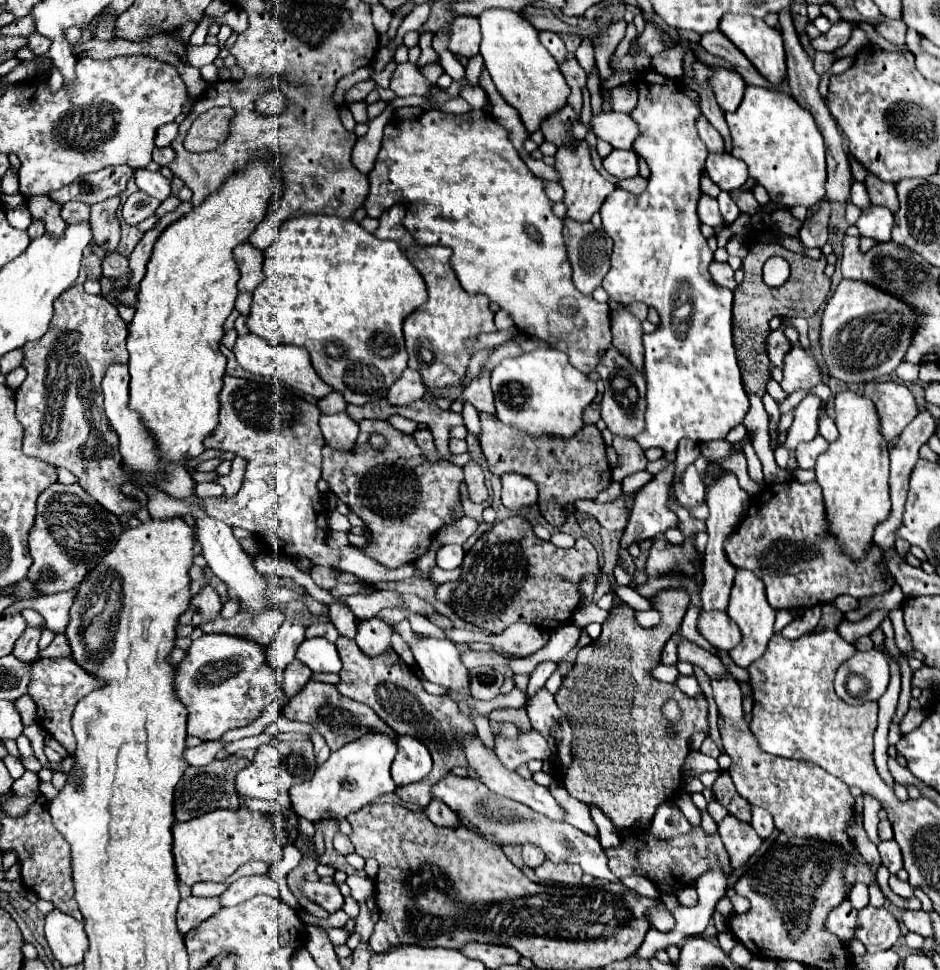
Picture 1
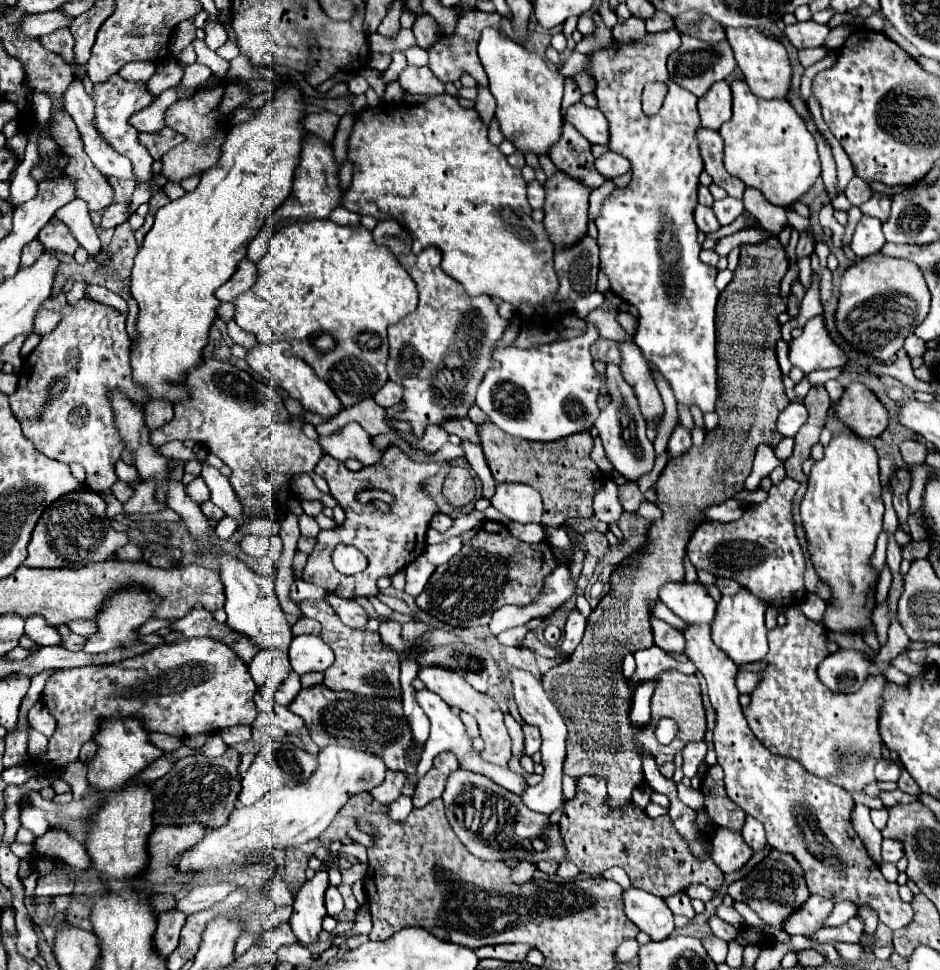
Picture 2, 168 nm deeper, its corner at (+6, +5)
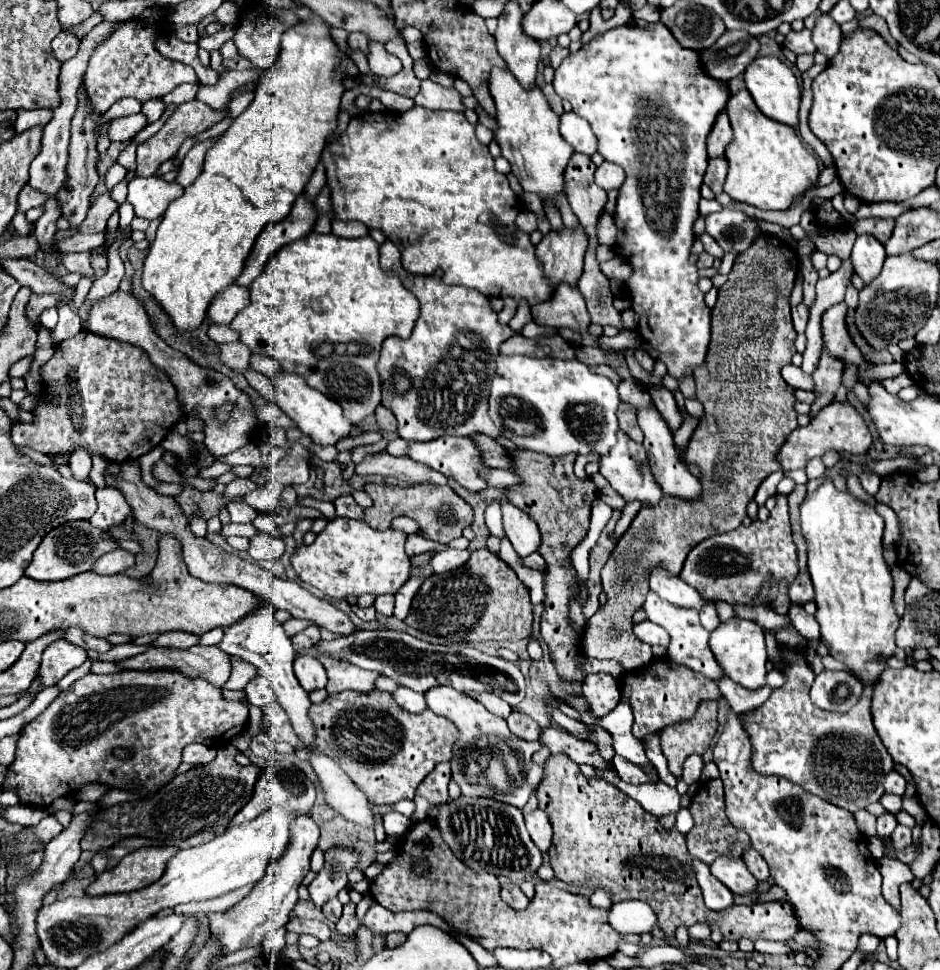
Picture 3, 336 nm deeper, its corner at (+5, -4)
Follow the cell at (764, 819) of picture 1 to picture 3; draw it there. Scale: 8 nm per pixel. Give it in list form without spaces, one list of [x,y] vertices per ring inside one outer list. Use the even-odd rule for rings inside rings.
[[[748,847],[748,849],[744,851],[742,859],[744,859],[744,863],[748,865],[750,873],[752,873],[758,881],[766,881],[766,879],[770,877],[770,873],[768,873],[768,863],[764,861],[764,857],[762,857],[754,847]]]

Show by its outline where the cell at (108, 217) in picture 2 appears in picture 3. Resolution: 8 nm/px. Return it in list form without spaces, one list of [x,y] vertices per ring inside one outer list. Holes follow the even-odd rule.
[[[80,233],[58,243],[56,251],[92,251],[104,243],[104,237],[106,237],[104,233],[92,233],[92,235]]]

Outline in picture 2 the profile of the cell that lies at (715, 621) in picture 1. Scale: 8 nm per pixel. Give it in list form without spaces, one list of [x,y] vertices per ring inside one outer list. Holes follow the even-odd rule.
[[[667,582],[659,590],[661,602],[671,608],[687,624],[711,624],[715,616],[715,600],[707,594],[707,588],[699,582]]]

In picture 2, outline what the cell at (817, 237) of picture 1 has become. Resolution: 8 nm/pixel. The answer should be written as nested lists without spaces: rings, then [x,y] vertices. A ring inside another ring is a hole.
[[[801,234],[799,242],[797,242],[797,248],[795,248],[795,256],[801,258],[801,256],[809,256],[813,254],[813,234]]]

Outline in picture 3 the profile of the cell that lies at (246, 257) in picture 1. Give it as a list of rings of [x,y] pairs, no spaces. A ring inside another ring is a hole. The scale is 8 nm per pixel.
[[[230,285],[226,287],[222,293],[218,293],[210,307],[208,307],[208,319],[212,323],[230,323],[236,313],[246,307],[248,303],[248,295],[250,295],[250,289],[248,287],[242,287],[242,285]]]

